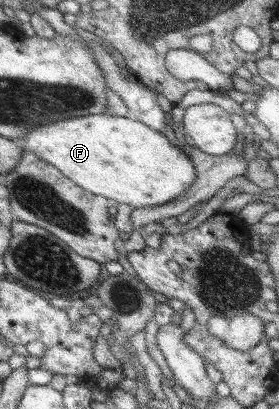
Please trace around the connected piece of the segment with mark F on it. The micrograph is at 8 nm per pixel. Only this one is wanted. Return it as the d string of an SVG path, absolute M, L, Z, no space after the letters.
M110 113L71 117L68 121L54 122L34 128L22 136L19 143L22 150L35 153L46 163L51 163L62 175L76 183L82 189L114 199L133 209L164 205L184 195L196 179L196 170L189 155L173 142L171 134L153 131L146 125L128 119L126 116L114 116Z

